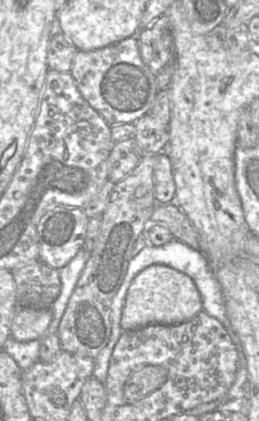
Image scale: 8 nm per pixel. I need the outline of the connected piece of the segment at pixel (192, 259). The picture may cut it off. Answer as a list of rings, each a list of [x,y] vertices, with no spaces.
[[[173,238],[172,240],[170,240],[169,242],[165,243],[164,245],[161,246],[154,246],[154,245],[147,245],[145,246],[139,253],[137,253],[129,262],[128,264],[128,268],[127,268],[127,272],[125,274],[125,277],[118,289],[118,291],[116,292],[116,294],[113,297],[112,300],[112,305],[111,305],[111,334],[110,334],[110,338],[109,341],[107,343],[107,345],[99,352],[99,354],[97,355],[97,357],[94,359],[94,370],[93,370],[93,376],[102,384],[104,384],[104,382],[106,381],[107,378],[107,373],[108,373],[108,368],[109,368],[109,364],[110,364],[110,359],[114,350],[114,347],[116,345],[116,343],[118,342],[121,333],[123,332],[123,329],[121,327],[121,316],[122,316],[122,311],[124,308],[124,304],[125,304],[125,297],[127,294],[127,290],[132,282],[132,280],[136,277],[136,275],[141,272],[143,269],[145,269],[146,267],[152,265],[152,264],[162,264],[162,265],[167,265],[177,271],[180,271],[182,273],[184,272],[188,272],[192,278],[194,278],[195,280],[195,285],[200,293],[201,296],[201,300],[202,300],[202,308],[203,310],[208,313],[210,316],[216,318],[226,329],[226,331],[228,332],[233,344],[235,345],[237,351],[238,351],[238,357],[239,357],[239,352],[243,352],[243,347],[242,344],[237,336],[237,334],[235,333],[235,331],[233,330],[230,321],[228,319],[227,316],[227,311],[226,311],[226,305],[225,305],[225,299],[224,299],[224,295],[222,292],[222,288],[218,282],[218,280],[215,277],[214,271],[210,265],[210,262],[208,261],[208,259],[204,256],[204,254],[202,252],[200,252],[199,250],[195,250],[193,248],[191,248],[190,246],[188,246],[187,244],[183,243],[182,241]]]

